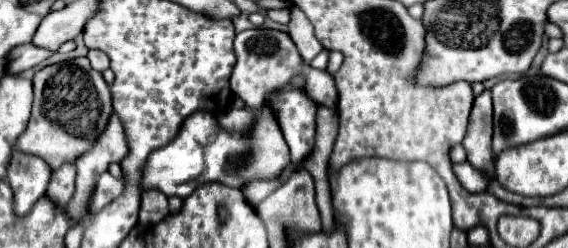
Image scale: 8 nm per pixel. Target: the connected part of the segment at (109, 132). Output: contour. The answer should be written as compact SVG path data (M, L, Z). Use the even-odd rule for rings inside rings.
M112 112L106 128L96 138L94 146L76 160L76 192L68 202L68 214L74 222L80 222L86 216L86 202L90 200L90 186L94 186L94 178L106 172L110 162L122 162L128 152L130 148L126 142L122 120L116 112Z

